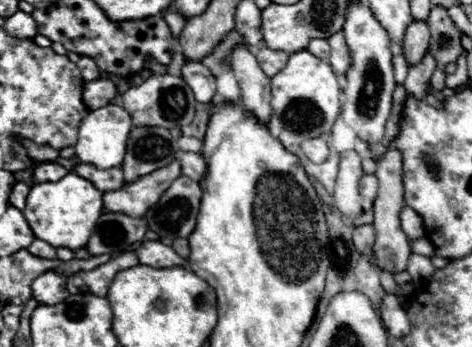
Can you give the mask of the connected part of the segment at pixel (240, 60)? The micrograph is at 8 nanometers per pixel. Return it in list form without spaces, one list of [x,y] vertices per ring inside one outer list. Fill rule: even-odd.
[[[236,46],[232,52],[232,72],[240,86],[244,108],[262,124],[268,126],[274,110],[270,106],[270,78],[260,70],[254,54],[246,46]]]

